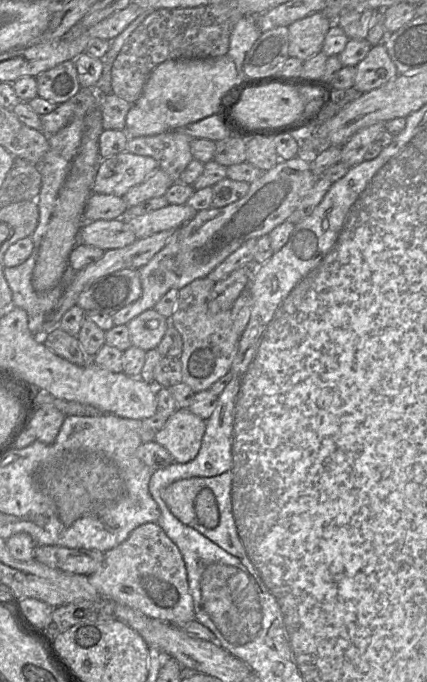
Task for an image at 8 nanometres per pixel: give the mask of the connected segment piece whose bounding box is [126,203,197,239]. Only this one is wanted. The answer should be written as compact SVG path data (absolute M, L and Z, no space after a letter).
M168 203L163 208L126 219L137 239L142 239L158 232L176 230L196 213L197 211L187 204Z

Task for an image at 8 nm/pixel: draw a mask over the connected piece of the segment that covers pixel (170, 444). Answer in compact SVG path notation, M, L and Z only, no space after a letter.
M178 408L156 433L154 441L162 445L177 463L193 460L199 452L206 420L188 408Z

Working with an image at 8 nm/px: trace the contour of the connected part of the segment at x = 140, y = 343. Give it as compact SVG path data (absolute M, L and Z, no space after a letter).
M154 308L145 310L127 323L132 345L145 351L156 349L169 324Z

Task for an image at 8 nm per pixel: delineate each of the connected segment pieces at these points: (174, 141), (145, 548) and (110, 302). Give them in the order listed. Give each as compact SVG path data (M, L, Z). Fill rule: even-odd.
M166 131L152 136L130 137L126 151L135 155L152 157L173 182L193 158L190 150L191 137L176 131Z
M158 523L139 526L123 543L105 552L101 568L89 576L89 581L102 598L176 627L196 619L183 557Z
M121 269L94 281L81 292L77 305L85 312L100 310L112 314L135 302L141 294L138 270Z

